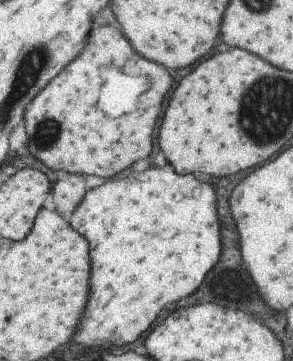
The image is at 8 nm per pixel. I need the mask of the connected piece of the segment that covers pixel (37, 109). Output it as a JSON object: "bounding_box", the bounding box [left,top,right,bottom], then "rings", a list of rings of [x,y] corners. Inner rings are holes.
{"bounding_box":[23,26,172,182],"rings":[[[94,26],[88,32],[86,48],[54,80],[50,80],[48,86],[44,86],[26,106],[23,124],[28,136],[26,146],[30,154],[50,170],[68,174],[96,174],[105,182],[112,179],[112,176],[120,174],[132,162],[146,158],[150,154],[152,130],[156,118],[162,112],[164,96],[172,86],[172,78],[162,66],[138,56],[120,34],[118,27]],[[104,88],[108,90],[106,94],[110,96],[110,104],[106,108],[98,104],[98,94]]]}

